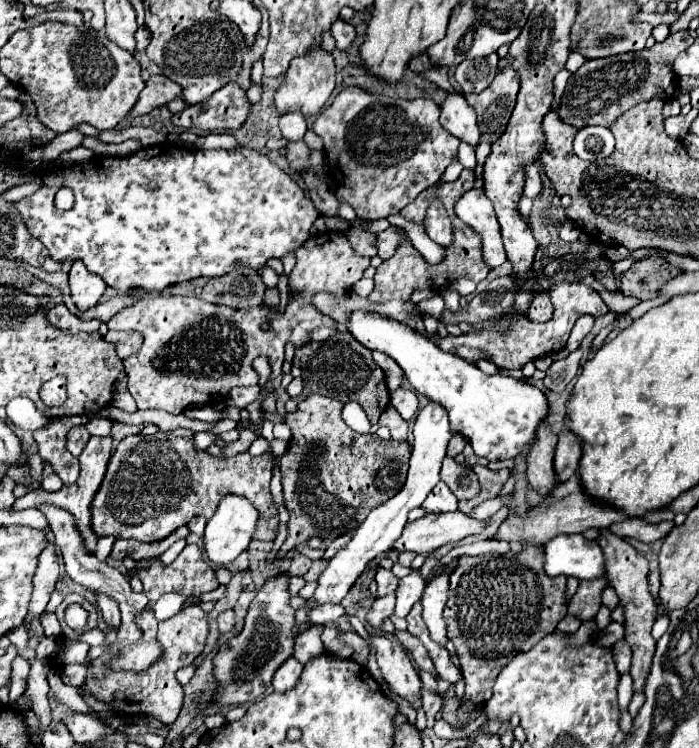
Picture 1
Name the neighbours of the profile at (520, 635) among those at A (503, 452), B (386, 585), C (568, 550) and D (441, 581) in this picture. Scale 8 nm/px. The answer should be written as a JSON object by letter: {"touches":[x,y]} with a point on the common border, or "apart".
{"A":"apart","B":"apart","C":{"touches":[545,569]},"D":{"touches":[447,599]}}

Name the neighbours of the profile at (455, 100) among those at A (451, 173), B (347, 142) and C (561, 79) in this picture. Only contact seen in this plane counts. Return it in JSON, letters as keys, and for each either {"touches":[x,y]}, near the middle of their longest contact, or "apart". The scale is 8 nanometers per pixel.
{"A":"apart","B":{"touches":[446,128]},"C":"apart"}

